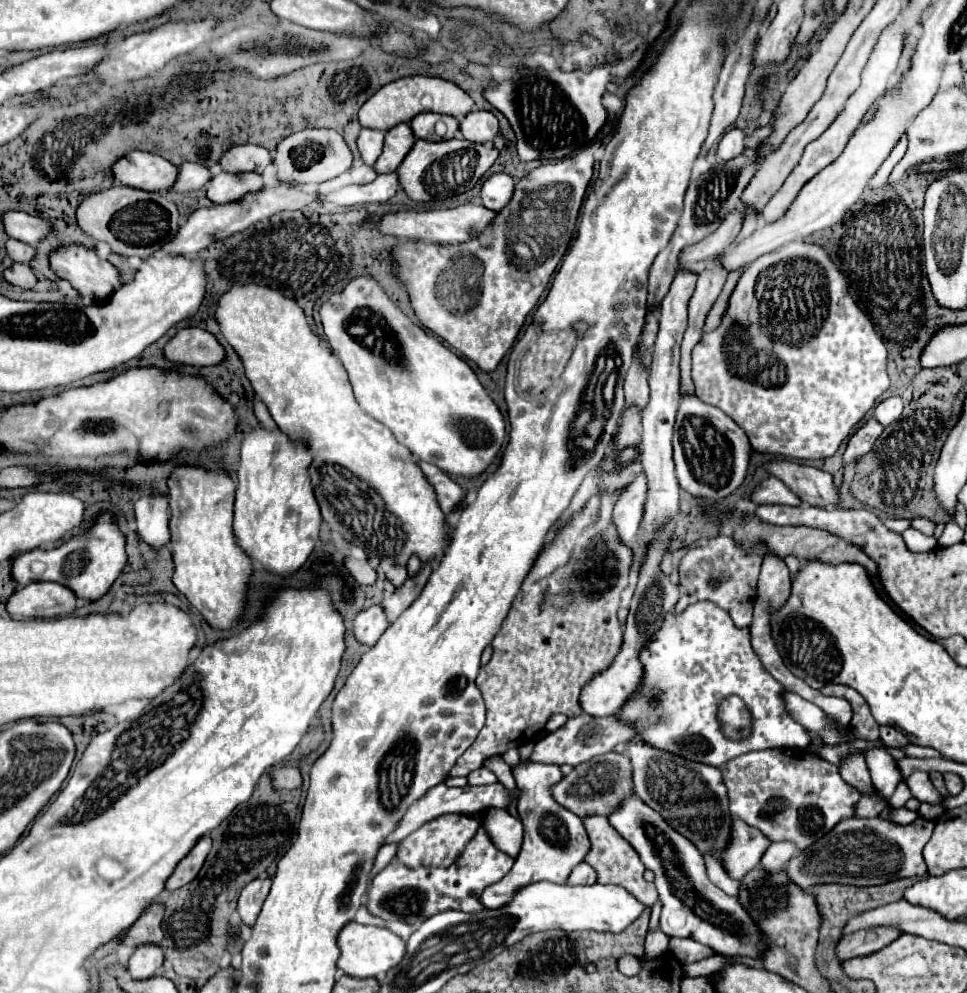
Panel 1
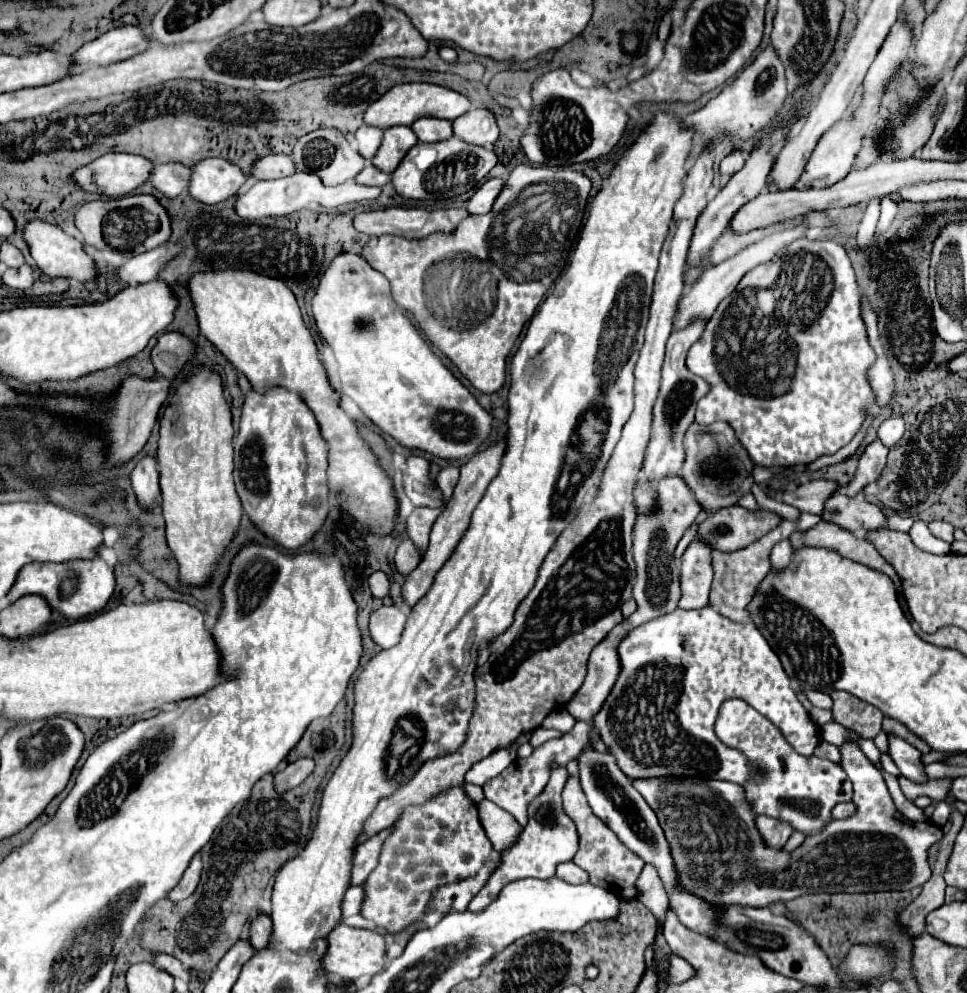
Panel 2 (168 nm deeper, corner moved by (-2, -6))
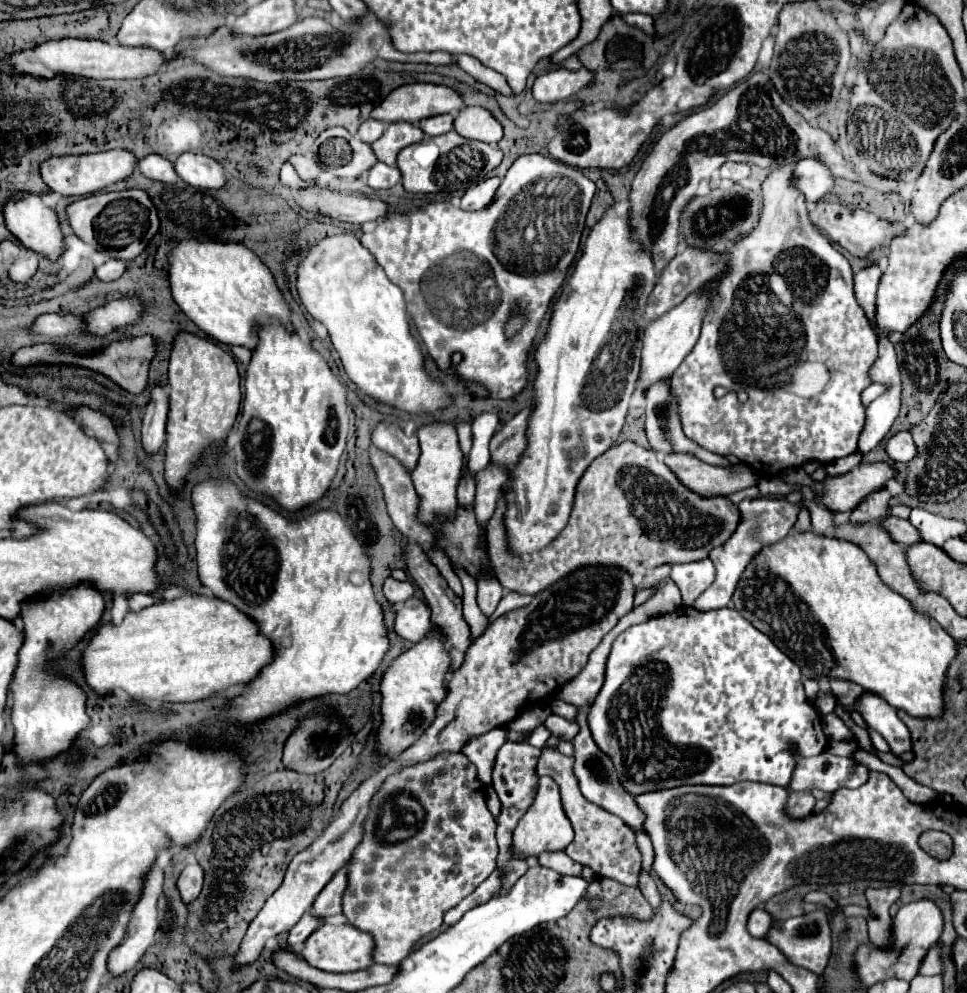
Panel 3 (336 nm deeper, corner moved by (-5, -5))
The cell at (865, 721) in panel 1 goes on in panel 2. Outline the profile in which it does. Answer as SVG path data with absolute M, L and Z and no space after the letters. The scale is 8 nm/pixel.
M833 691L833 719L849 729L855 729L861 737L873 739L881 731L883 713L869 705L867 701L847 693L847 691Z

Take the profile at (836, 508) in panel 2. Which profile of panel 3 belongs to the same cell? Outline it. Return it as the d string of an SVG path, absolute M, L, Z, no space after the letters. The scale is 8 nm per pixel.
M888 514L886 520L882 520L880 526L890 534L890 538L892 538L894 542L898 542L898 544L902 544L902 546L910 546L910 544L922 540L920 534L918 534L918 530L916 530L908 520L896 518L896 516L892 516L892 514Z

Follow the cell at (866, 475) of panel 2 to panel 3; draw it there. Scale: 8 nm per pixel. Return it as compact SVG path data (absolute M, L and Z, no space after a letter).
M880 488L872 494L868 494L860 506L856 506L850 512L850 522L870 522L870 524L878 524L884 516L886 516L886 508L888 508L888 500L892 498L892 494L888 492L888 488Z

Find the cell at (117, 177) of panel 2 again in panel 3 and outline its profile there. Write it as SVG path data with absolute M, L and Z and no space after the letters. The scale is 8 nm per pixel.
M108 150L108 152L96 152L84 156L60 156L60 158L46 160L40 166L40 172L42 172L42 180L50 186L52 192L58 192L62 196L88 196L132 176L136 160L138 158L126 150Z

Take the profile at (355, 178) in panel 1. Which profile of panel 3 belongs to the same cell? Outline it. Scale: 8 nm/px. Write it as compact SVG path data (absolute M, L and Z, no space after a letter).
M376 162L374 168L370 168L368 172L370 188L392 188L396 182L400 182L400 170L396 166L386 166L382 162Z

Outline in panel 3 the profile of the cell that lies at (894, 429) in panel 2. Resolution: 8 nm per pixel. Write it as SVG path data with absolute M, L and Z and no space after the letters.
M900 430L886 440L886 452L896 462L910 462L916 456L916 448L908 430Z

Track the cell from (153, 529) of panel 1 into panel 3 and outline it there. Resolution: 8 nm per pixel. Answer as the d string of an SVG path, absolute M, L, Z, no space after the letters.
M156 386L152 390L152 400L142 420L142 448L148 456L154 456L164 448L166 414L168 414L168 390L164 386Z

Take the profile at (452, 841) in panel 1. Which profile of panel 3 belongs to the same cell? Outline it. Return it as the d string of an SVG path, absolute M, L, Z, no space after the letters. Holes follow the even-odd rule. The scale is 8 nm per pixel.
M438 754L434 760L404 768L400 774L390 776L372 800L370 816L366 818L366 834L360 846L354 850L350 868L350 886L344 894L344 914L348 922L362 932L374 936L376 950L374 960L386 966L398 966L398 962L410 954L414 942L424 934L442 926L442 916L446 910L454 908L460 900L472 894L478 884L482 884L496 868L498 844L496 844L496 820L486 808L486 786L476 778L476 766L462 754ZM396 794L412 796L424 810L424 820L408 838L398 838L396 842L386 842L380 828L382 804L380 800L394 800Z

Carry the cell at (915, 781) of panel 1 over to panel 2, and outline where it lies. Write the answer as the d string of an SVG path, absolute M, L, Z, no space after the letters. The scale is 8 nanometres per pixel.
M887 735L889 741L889 755L899 767L901 775L905 775L911 781L927 781L927 775L923 773L923 763L921 763L921 753L909 745L905 739L897 735Z

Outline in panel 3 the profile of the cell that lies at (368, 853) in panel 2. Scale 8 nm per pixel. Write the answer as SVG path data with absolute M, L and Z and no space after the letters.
M342 868L334 874L334 878L318 894L318 898L314 902L316 916L330 918L330 916L342 912L342 896L346 892L346 884L348 884L348 868Z

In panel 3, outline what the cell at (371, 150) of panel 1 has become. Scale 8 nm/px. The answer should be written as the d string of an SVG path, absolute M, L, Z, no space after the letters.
M368 118L368 120L360 126L358 136L362 138L362 142L372 144L374 140L378 140L378 138L384 134L384 130L386 130L386 124L384 124L384 122L374 120L374 118Z

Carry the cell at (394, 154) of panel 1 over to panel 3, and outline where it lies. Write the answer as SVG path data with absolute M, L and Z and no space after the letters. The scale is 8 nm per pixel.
M396 122L396 124L388 124L382 138L378 138L372 144L372 150L380 162L396 164L398 152L410 144L420 142L422 138L424 138L424 132L418 128L418 124Z

